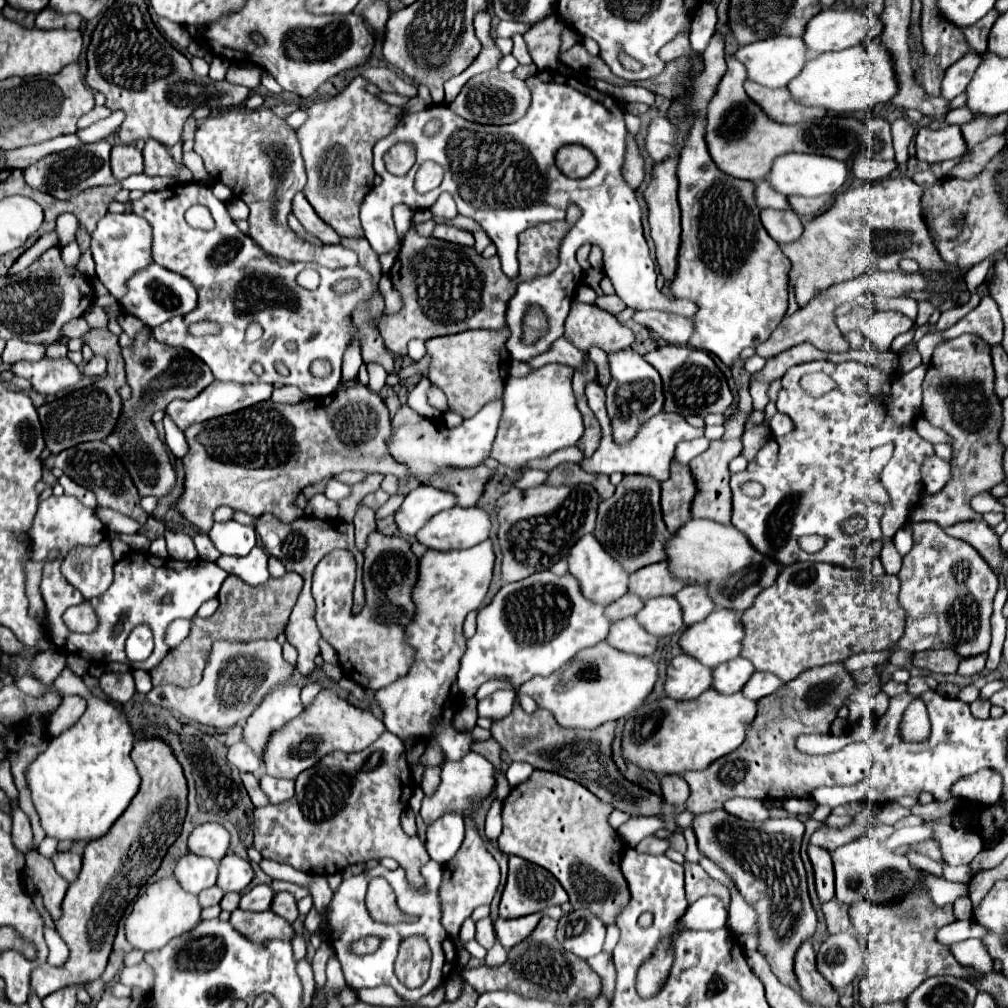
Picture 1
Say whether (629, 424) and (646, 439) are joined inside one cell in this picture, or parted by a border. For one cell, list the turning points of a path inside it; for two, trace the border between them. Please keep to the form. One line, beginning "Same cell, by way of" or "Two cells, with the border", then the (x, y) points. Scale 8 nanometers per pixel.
Two cells, with the border (624, 446), (630, 444), (635, 439), (636, 433), (639, 433), (639, 430), (652, 418)

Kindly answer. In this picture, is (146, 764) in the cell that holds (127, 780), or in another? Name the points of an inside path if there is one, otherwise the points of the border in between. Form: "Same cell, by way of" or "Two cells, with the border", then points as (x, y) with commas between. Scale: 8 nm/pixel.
Two cells, with the border (118, 819), (130, 807), (131, 800), (134, 800), (140, 788), (140, 776), (135, 763), (131, 760), (131, 752), (136, 740)

